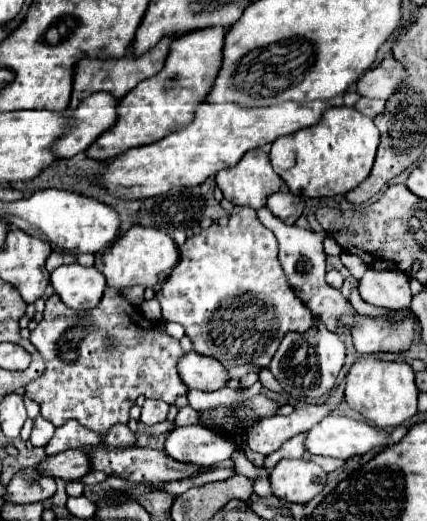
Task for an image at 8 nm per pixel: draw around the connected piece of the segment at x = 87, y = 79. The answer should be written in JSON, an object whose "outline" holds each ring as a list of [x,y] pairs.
{"outline":[[[165,37],[161,39],[153,49],[149,49],[145,55],[141,57],[135,57],[131,51],[121,57],[121,59],[81,59],[77,65],[75,65],[75,73],[73,73],[73,93],[71,93],[71,103],[69,107],[75,109],[85,97],[93,95],[93,93],[99,93],[99,91],[105,91],[105,93],[111,93],[115,99],[121,99],[125,97],[137,83],[157,75],[161,69],[163,69],[163,63],[165,63],[165,57],[169,53],[169,43],[173,39],[171,37]]]}

